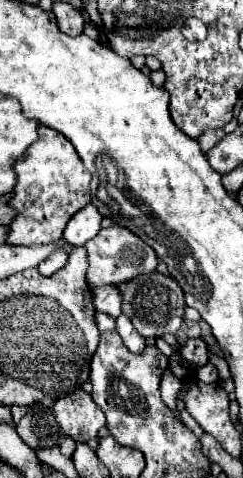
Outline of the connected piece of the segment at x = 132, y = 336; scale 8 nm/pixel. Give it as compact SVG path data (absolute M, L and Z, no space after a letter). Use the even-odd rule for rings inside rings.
M119 315L117 319L117 333L121 335L125 347L133 353L141 353L145 349L145 339L135 331L135 327L131 325L131 321L127 319L127 315Z

